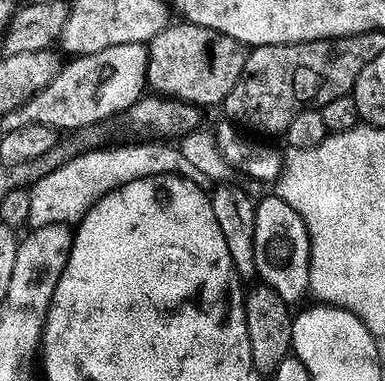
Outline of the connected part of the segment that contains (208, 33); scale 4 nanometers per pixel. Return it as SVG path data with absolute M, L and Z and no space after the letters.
M169 24L151 39L147 84L196 107L219 106L242 75L249 50L238 39L210 27L183 24Z

